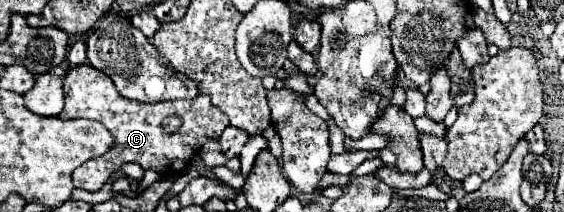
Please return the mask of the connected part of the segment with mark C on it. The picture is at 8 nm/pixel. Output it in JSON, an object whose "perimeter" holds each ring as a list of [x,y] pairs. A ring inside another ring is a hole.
{"perimeter":[[[88,64],[78,66],[66,74],[64,110],[60,116],[66,120],[72,118],[98,120],[106,128],[110,128],[116,138],[114,150],[106,152],[100,158],[92,158],[74,170],[72,174],[74,186],[88,192],[98,192],[108,182],[108,178],[126,162],[136,162],[144,170],[154,170],[160,176],[174,176],[184,170],[184,166],[196,156],[196,152],[204,146],[206,140],[218,140],[222,130],[230,124],[226,114],[212,106],[210,98],[202,94],[196,96],[194,100],[174,100],[158,104],[144,104],[122,98],[114,88],[112,80]],[[170,114],[178,114],[182,118],[182,128],[176,134],[168,136],[162,132],[160,122]]]}

